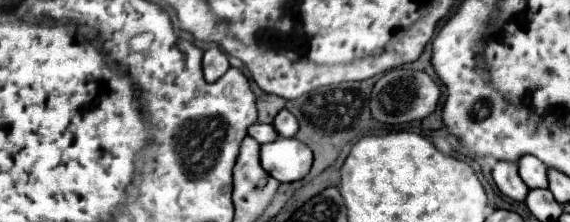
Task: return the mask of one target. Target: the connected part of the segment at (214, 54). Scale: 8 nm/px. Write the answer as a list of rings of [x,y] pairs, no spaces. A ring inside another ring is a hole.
[[[214,45],[208,51],[204,51],[202,67],[204,67],[204,79],[208,79],[208,83],[214,83],[228,71],[230,63],[228,63],[226,53]]]

